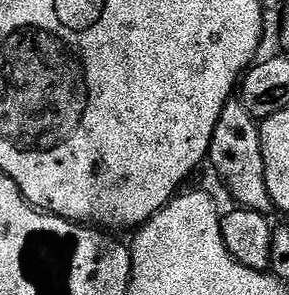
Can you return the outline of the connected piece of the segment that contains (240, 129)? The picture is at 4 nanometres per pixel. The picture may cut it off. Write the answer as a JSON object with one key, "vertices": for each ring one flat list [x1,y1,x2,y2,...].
{"vertices":[[231,100,220,112,220,120,214,125,210,137,210,152,208,166,218,173,218,178,230,189,237,205,259,212,268,206,266,186,262,183,259,171,262,169,262,135,259,123,253,114,247,112,241,101]]}

